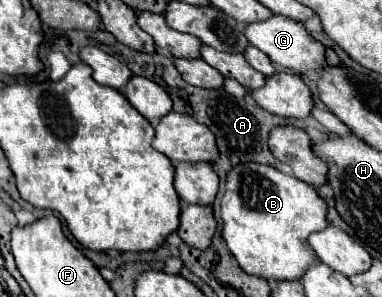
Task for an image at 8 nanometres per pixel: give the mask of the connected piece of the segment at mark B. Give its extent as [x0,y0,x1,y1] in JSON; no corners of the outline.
[220,163,326,279]

